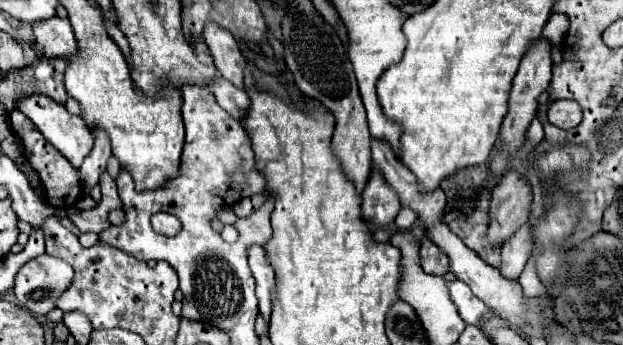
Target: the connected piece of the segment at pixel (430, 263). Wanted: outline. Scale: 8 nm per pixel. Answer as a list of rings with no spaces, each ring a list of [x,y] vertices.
[[[422,239],[422,269],[430,275],[444,275],[448,271],[448,259],[444,259],[444,255],[440,255],[440,251],[436,251],[436,247],[432,247],[432,243],[428,243],[428,239]]]

